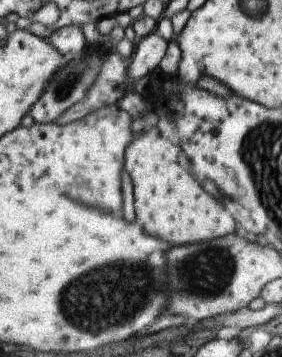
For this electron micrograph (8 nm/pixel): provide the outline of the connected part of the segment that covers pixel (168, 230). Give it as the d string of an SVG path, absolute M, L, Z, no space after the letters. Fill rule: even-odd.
M149 132L138 134L126 150L125 168L133 176L139 224L171 244L199 244L233 234L237 230L235 218L203 188L195 174L177 164L177 152L169 148L169 140Z

